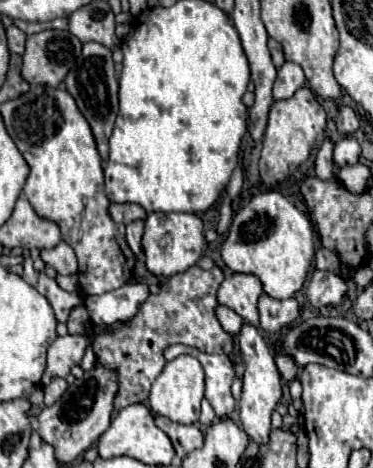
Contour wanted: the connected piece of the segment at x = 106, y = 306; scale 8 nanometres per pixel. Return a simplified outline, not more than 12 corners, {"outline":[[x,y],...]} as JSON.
{"outline":[[147,284],[85,296],[93,330],[131,320]]}

